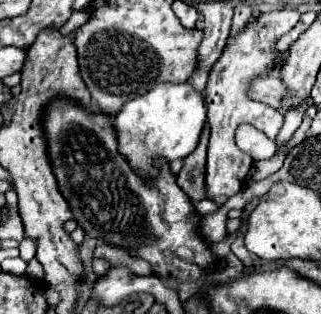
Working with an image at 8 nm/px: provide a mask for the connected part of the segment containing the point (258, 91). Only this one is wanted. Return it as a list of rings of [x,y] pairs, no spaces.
[[[265,76],[265,78],[255,78],[251,84],[253,90],[249,90],[249,96],[253,100],[259,100],[267,106],[279,108],[281,102],[285,100],[285,84],[281,82],[279,76]]]

